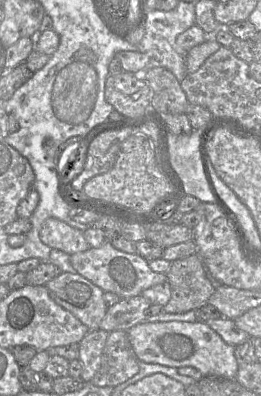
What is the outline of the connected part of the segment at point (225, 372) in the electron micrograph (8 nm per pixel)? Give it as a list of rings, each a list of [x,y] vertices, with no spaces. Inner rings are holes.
[[[204,321],[142,322],[127,330],[127,335],[138,360],[168,367],[194,367],[203,376],[235,379],[238,361],[235,346],[226,343]]]

